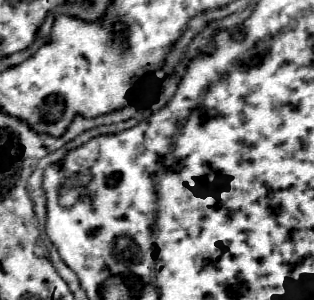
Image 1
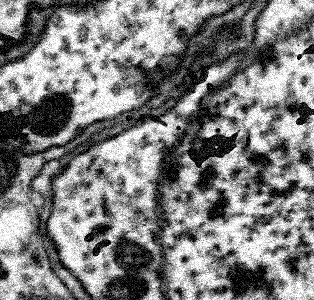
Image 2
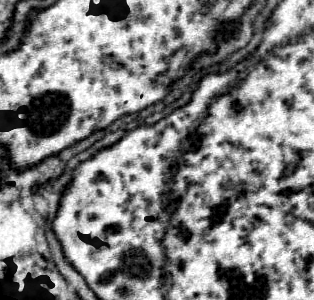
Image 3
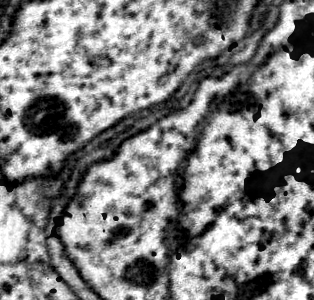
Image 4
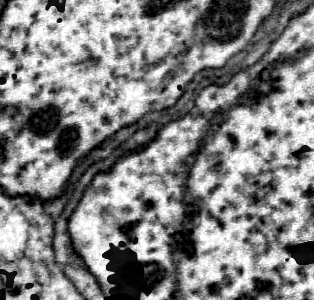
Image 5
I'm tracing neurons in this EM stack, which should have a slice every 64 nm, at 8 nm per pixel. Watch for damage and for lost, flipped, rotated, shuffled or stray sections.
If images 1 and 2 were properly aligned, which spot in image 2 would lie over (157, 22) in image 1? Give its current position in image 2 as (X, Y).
(160, 24)

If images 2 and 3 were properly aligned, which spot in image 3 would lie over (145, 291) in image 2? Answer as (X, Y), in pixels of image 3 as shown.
(142, 292)

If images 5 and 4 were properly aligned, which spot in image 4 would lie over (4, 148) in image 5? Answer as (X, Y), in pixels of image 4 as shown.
(2, 146)

